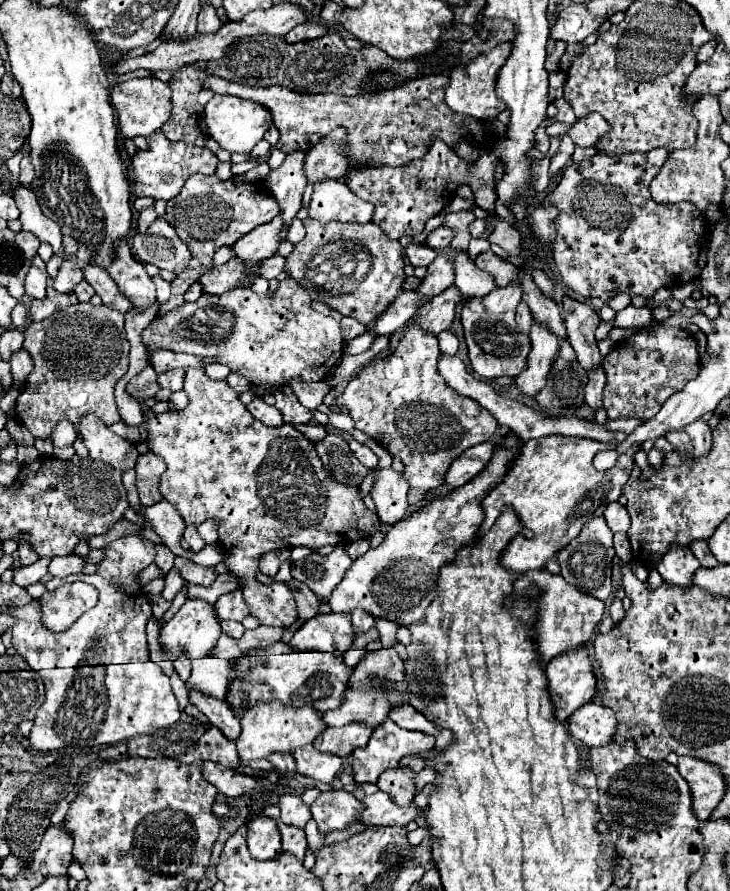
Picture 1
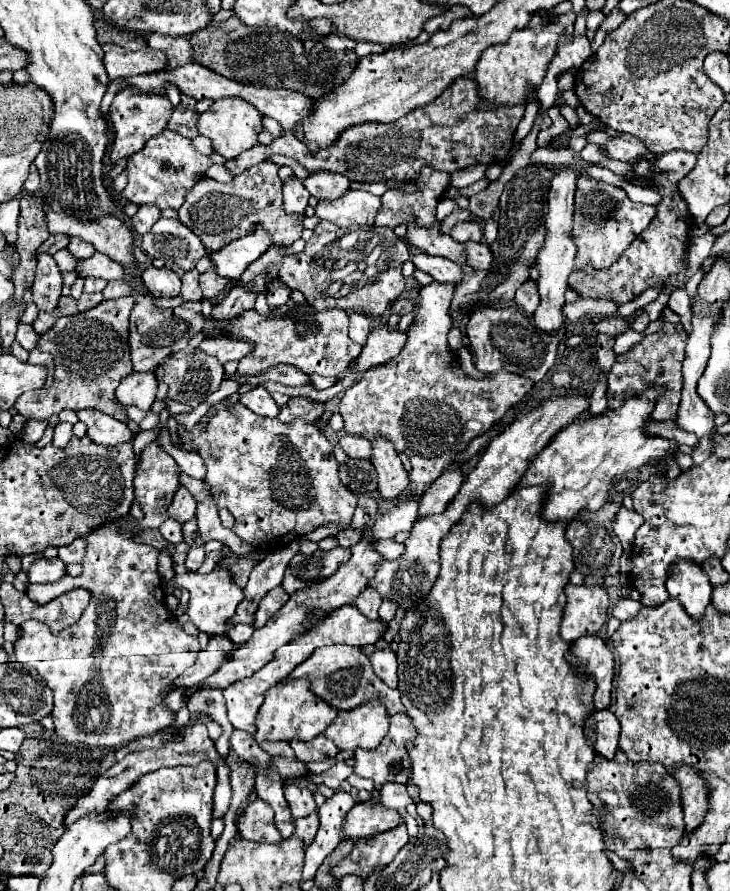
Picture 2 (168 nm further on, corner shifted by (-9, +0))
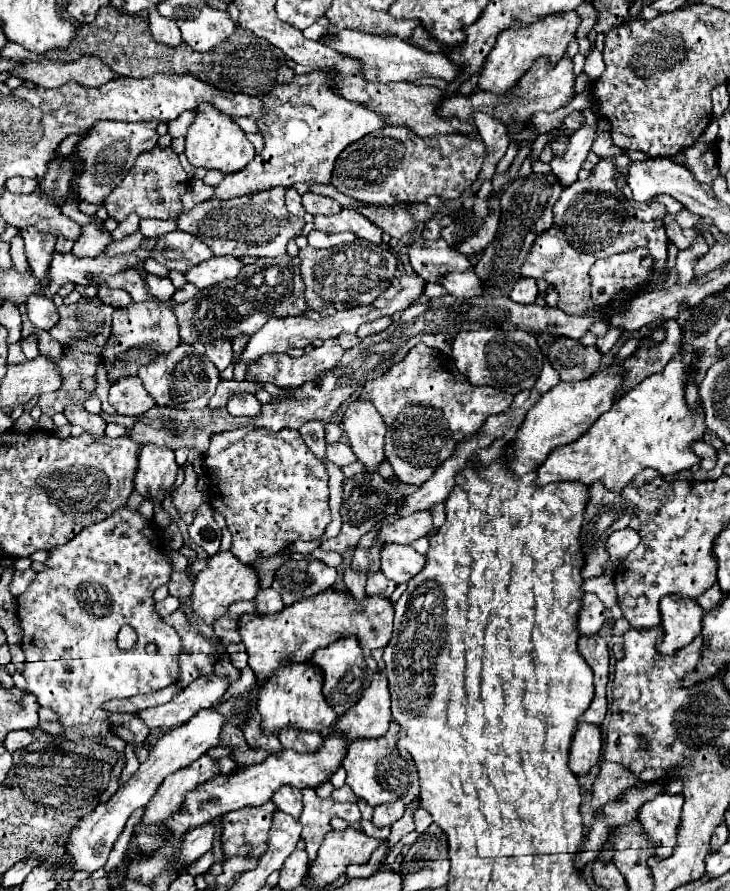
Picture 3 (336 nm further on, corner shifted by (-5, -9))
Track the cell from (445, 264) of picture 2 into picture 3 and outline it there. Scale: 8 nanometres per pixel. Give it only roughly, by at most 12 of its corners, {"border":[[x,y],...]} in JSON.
{"border":[[473,268],[451,272],[439,284],[455,298],[473,298],[483,292]]}

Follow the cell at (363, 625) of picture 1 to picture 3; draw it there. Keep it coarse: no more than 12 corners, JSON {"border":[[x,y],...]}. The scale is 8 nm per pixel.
{"border":[[347,568],[343,580],[351,598],[367,598],[363,572]]}

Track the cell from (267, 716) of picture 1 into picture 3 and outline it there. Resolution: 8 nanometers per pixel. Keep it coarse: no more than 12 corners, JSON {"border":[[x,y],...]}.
{"border":[[311,664],[279,668],[259,690],[265,736],[323,732],[337,720]]}

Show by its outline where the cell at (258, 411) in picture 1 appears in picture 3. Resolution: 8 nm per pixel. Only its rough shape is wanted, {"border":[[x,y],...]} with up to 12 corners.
{"border":[[253,394],[233,396],[227,402],[231,416],[255,418],[261,404]]}

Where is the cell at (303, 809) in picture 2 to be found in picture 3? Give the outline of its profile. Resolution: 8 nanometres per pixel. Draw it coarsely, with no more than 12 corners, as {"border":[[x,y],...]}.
{"border":[[279,788],[271,802],[277,810],[301,816],[303,800],[297,788]]}

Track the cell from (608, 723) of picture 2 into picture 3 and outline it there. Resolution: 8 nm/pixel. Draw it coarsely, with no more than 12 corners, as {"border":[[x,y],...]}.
{"border":[[579,724],[569,768],[583,776],[601,758],[601,728]]}

